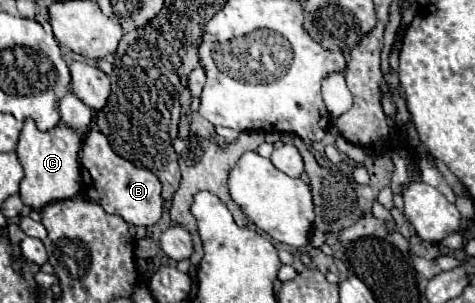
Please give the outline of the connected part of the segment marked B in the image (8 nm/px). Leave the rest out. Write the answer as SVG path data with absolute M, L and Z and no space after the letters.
M89 129L81 145L81 177L89 201L99 203L109 215L119 215L127 225L153 227L161 219L163 199L161 199L161 181L149 171L135 167L127 159L119 157L109 139L97 129Z

